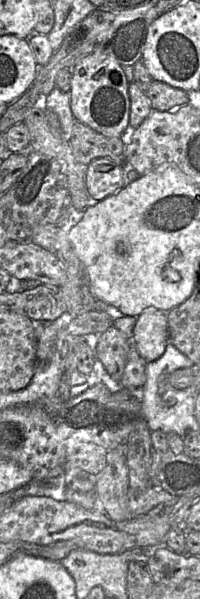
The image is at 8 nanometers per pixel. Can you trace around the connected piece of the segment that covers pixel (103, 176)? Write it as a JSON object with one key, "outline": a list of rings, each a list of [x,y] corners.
{"outline":[[[99,157],[87,164],[85,183],[88,194],[101,201],[115,194],[125,185],[123,168],[109,157]]]}

